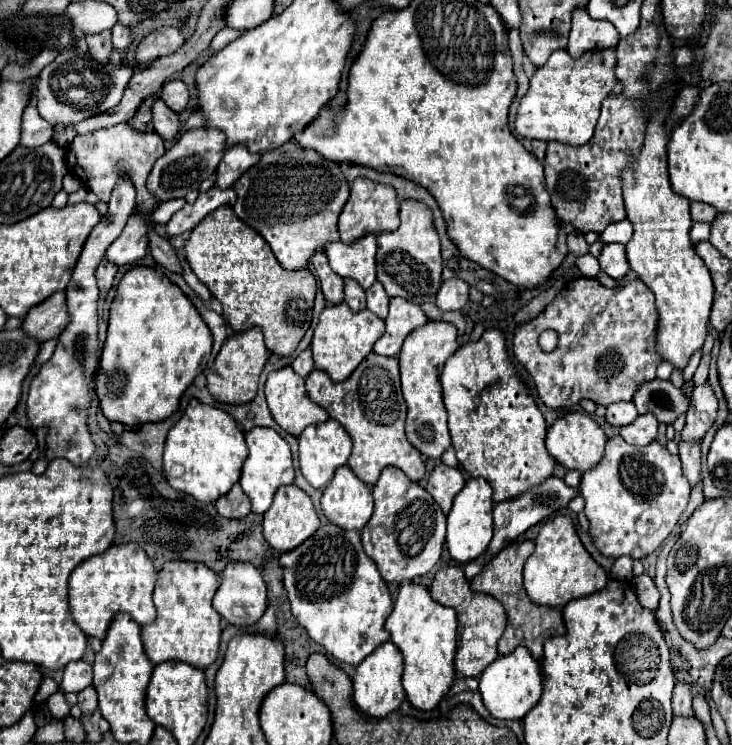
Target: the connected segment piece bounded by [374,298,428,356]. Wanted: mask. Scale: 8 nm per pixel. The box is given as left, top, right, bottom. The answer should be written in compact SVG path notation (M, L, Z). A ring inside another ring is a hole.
M392 298L390 312L386 318L386 332L374 344L374 352L382 354L382 356L396 356L402 348L404 338L414 328L424 326L426 322L428 322L428 318L420 306L416 306L414 302L408 302L404 298Z

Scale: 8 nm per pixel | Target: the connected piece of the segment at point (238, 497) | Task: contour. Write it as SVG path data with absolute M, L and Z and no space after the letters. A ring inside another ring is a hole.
M234 484L232 490L224 496L220 496L214 504L216 504L218 514L224 518L244 518L252 512L250 498L244 494L240 484Z

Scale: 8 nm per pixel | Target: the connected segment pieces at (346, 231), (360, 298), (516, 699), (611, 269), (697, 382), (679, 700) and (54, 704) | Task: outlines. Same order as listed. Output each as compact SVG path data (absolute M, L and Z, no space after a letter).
M356 178L350 184L350 198L340 212L338 218L338 230L342 242L354 242L356 238L362 238L364 234L378 234L380 230L396 230L398 228L398 196L396 190L390 184L380 184L370 178Z
M344 278L344 302L350 306L352 312L360 312L366 308L364 288L352 278Z
M518 646L512 654L498 656L482 674L480 674L480 694L484 706L494 718L500 720L522 720L530 708L536 706L542 694L541 665L532 658L528 648Z
M604 244L598 262L600 262L600 270L604 270L610 278L620 280L628 272L628 260L624 258L622 244Z
M702 356L702 362L700 362L700 366L692 378L694 386L702 386L708 382L708 366L710 366L710 356Z
M678 682L674 688L674 698L672 698L672 708L674 716L680 718L692 718L692 694L690 694L690 684L688 682Z
M64 692L52 694L52 696L46 700L46 706L48 706L50 714L52 714L54 718L58 718L58 720L70 714L70 708L66 706L66 700L64 700Z

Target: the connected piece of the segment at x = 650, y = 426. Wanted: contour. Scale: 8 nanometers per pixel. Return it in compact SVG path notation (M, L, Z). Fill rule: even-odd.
M642 414L632 424L620 428L620 436L634 446L646 446L656 438L656 434L658 434L658 420L652 414Z

